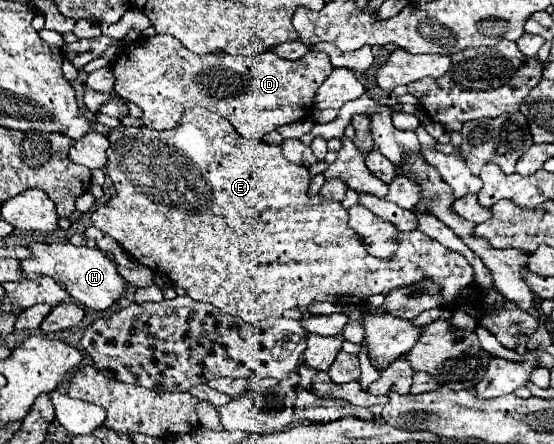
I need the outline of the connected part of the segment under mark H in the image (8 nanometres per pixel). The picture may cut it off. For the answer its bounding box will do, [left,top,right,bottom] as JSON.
[22,243,128,311]

